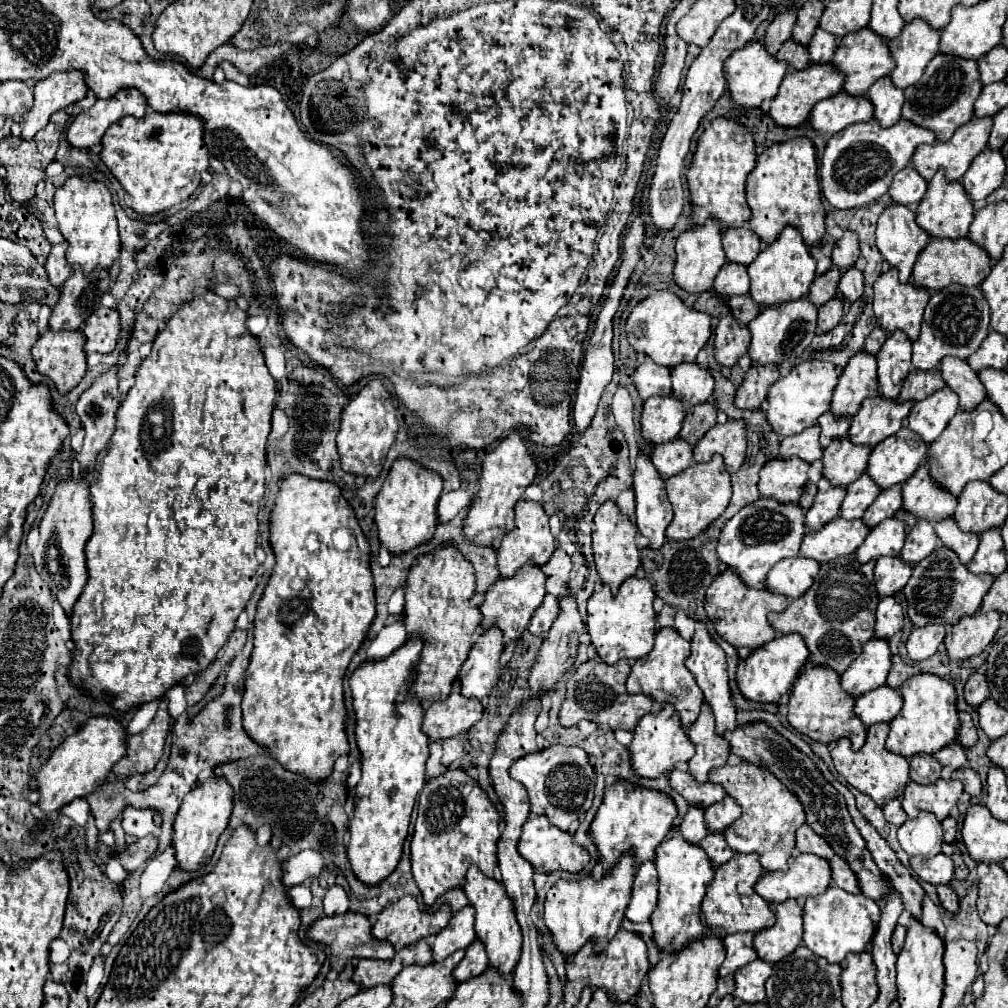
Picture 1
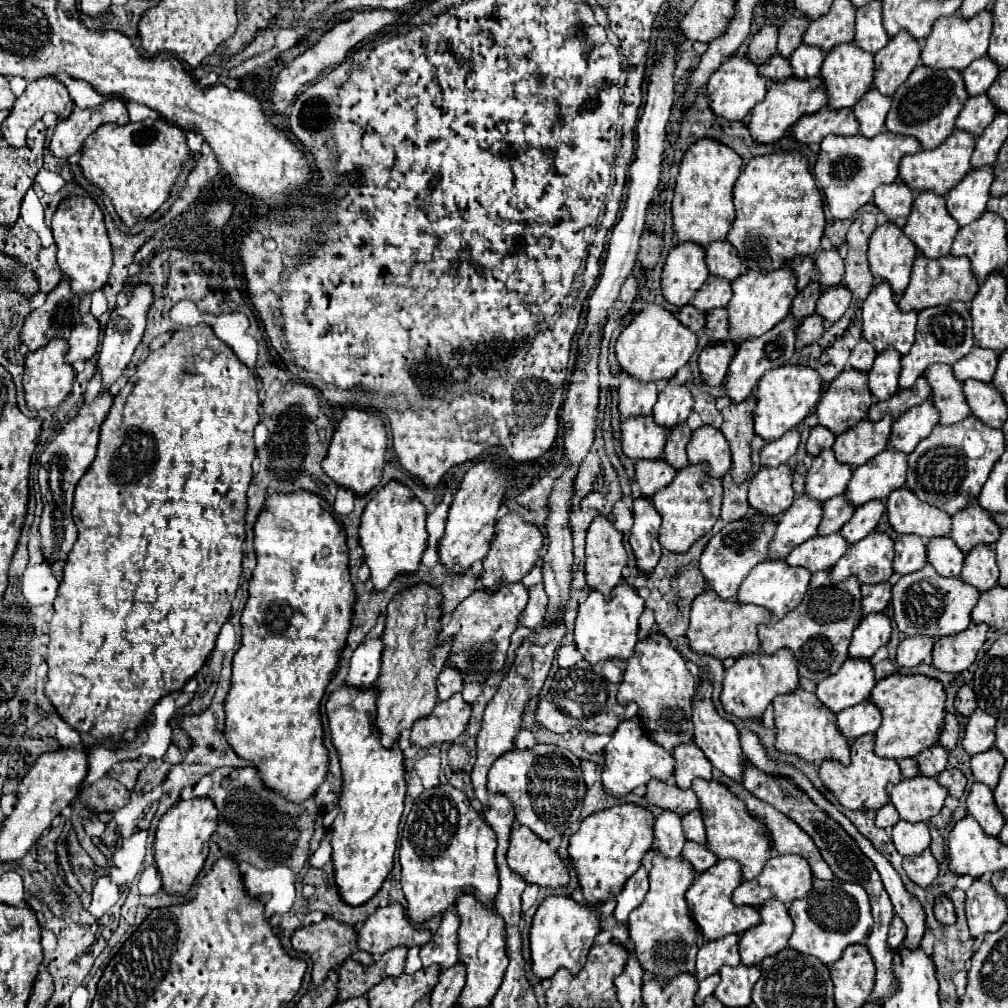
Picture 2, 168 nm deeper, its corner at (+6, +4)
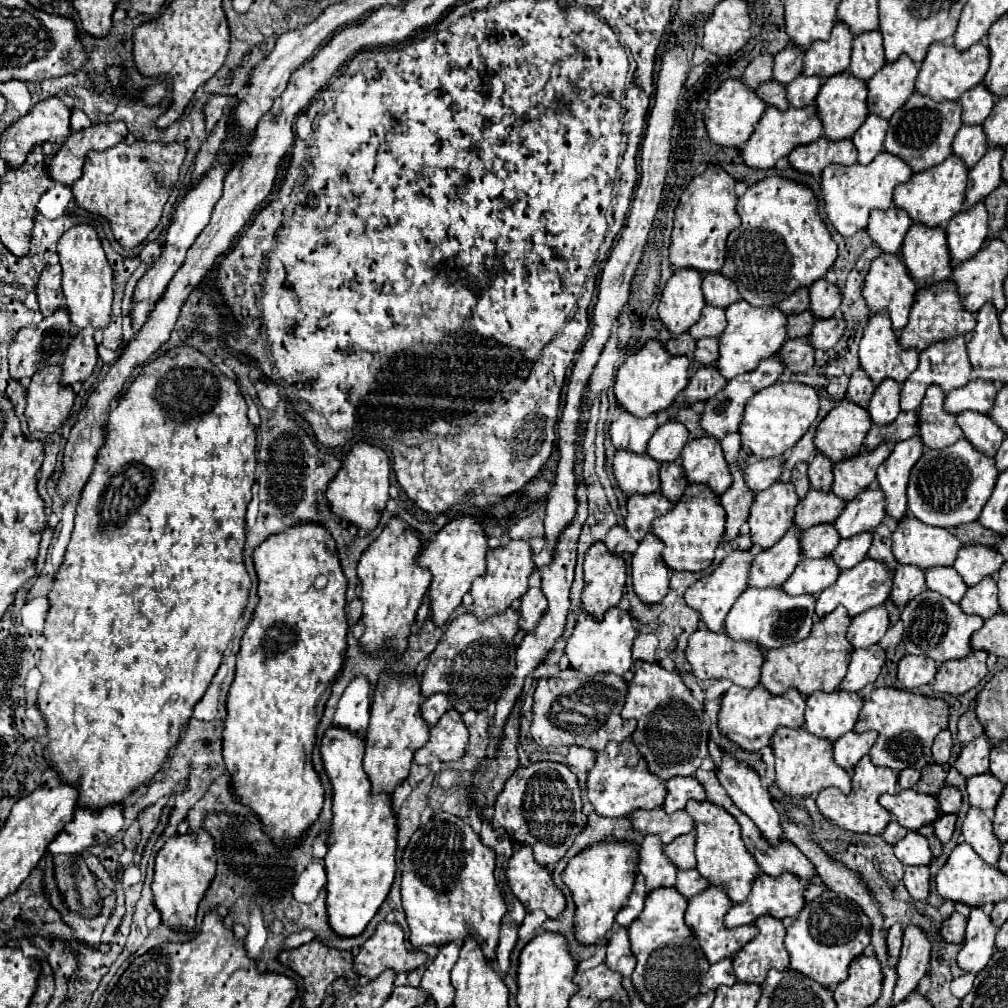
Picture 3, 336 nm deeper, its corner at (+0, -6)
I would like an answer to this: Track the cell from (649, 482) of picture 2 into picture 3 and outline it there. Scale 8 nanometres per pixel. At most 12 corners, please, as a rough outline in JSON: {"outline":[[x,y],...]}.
{"outline":[[662,493],[632,495],[624,525],[636,541],[670,511]]}

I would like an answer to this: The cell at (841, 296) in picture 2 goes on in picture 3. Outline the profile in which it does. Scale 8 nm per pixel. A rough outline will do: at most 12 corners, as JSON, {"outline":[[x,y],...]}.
{"outline":[[816,319],[810,345],[832,349],[844,333],[844,319]]}

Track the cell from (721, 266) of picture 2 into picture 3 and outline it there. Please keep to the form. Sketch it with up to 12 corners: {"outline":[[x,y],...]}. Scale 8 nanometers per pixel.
{"outline":[[720,273],[702,279],[708,305],[726,309],[740,299],[734,281]]}

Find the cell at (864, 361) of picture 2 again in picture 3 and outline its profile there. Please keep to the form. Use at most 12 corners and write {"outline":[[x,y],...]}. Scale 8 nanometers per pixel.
{"outline":[[858,367],[848,385],[848,399],[868,407],[874,383]]}

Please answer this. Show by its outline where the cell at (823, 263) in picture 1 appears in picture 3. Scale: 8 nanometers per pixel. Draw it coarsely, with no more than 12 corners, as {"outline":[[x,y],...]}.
{"outline":[[798,289],[778,309],[786,315],[802,313],[810,307],[808,289]]}

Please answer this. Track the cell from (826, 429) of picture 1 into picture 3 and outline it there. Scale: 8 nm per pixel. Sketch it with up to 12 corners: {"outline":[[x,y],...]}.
{"outline":[[814,457],[808,465],[812,489],[830,491],[832,487],[832,461]]}

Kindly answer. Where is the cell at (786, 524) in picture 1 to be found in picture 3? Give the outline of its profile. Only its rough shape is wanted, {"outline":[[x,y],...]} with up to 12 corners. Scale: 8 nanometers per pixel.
{"outline":[[732,551],[684,595],[718,633],[742,591],[754,551]]}

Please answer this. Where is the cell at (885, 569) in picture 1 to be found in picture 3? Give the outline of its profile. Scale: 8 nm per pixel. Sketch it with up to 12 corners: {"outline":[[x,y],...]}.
{"outline":[[880,605],[854,617],[846,637],[868,649],[888,629]]}

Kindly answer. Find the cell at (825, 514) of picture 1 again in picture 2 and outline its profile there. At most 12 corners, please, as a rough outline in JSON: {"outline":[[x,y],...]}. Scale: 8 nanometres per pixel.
{"outline":[[804,495],[778,521],[768,559],[814,537],[824,505]]}

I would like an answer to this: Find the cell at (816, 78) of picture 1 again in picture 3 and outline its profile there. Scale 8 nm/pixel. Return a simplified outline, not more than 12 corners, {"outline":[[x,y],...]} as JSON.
{"outline":[[814,105],[768,107],[744,145],[752,169],[772,169],[820,139]]}

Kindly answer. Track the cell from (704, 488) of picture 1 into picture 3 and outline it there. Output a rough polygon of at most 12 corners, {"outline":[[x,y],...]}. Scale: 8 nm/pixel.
{"outline":[[706,485],[654,519],[662,561],[704,571],[724,535],[726,513]]}

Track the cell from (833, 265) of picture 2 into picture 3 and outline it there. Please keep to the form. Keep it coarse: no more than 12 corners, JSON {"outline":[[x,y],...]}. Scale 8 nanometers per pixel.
{"outline":[[826,279],[810,289],[810,311],[828,319],[840,305],[840,291]]}

